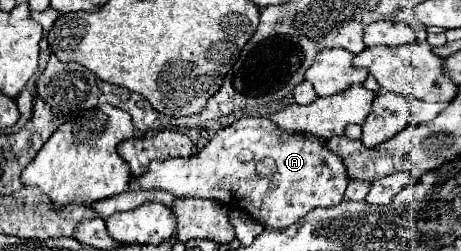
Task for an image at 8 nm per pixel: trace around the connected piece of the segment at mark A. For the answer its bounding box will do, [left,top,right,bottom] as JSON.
[130,116,350,228]

